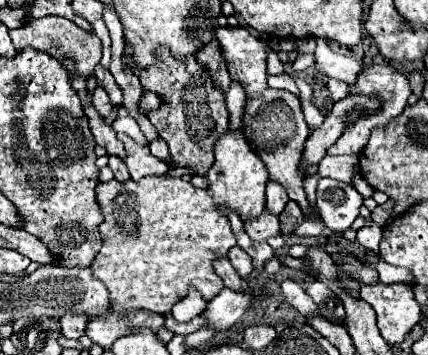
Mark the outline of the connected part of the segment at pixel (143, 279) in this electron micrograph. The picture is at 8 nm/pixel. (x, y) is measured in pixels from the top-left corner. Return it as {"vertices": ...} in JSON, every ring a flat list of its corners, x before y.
{"vertices":[[160,175,140,181,128,179,126,183,118,183,116,179,98,183,96,195,106,221,100,225,102,249,92,263,92,271,94,277,108,287,116,311,124,313,128,309,148,309,164,315,174,303,186,297,188,287,196,287,206,301,220,293,224,283,214,273,212,261,216,255,226,255,226,251,236,243,228,217,218,211,218,205,204,189,196,189,180,177]]}

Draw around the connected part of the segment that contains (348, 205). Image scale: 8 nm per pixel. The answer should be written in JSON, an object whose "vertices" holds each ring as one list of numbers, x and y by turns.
{"vertices":[[320,179,316,191,316,209,330,231,342,233,352,227,360,215,364,197,352,187,336,179]]}

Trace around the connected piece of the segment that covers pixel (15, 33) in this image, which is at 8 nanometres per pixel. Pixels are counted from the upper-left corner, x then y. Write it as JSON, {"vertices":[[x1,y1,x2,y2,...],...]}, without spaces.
{"vertices":[[50,15,50,17,42,17,42,19,32,19,24,27,12,29,10,37,12,37,12,43,18,51,22,51,24,47,32,47,32,49,38,49,38,51,46,51,56,59,72,57,76,61,78,73,84,75,84,77,88,77,92,73,92,69,100,63,100,49,102,49,100,39,96,35,80,29,76,23,72,23,64,17]]}

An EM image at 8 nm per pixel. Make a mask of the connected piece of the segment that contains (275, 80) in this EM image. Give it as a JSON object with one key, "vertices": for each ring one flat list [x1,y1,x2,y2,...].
{"vertices":[[280,75,280,77,268,77,268,85,270,87,282,87,282,89,286,89,286,91,290,91,290,93,295,94,297,97,300,95,300,91,298,87,296,87,296,83,292,81,292,77,290,75]]}

